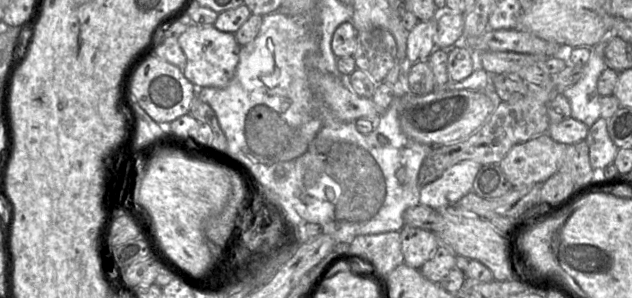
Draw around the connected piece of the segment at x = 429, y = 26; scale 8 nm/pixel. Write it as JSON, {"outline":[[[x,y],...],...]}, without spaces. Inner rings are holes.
{"outline":[[[437,19],[419,21],[409,31],[407,38],[407,61],[411,65],[418,62],[427,62],[431,53],[436,49],[436,33]]]}

